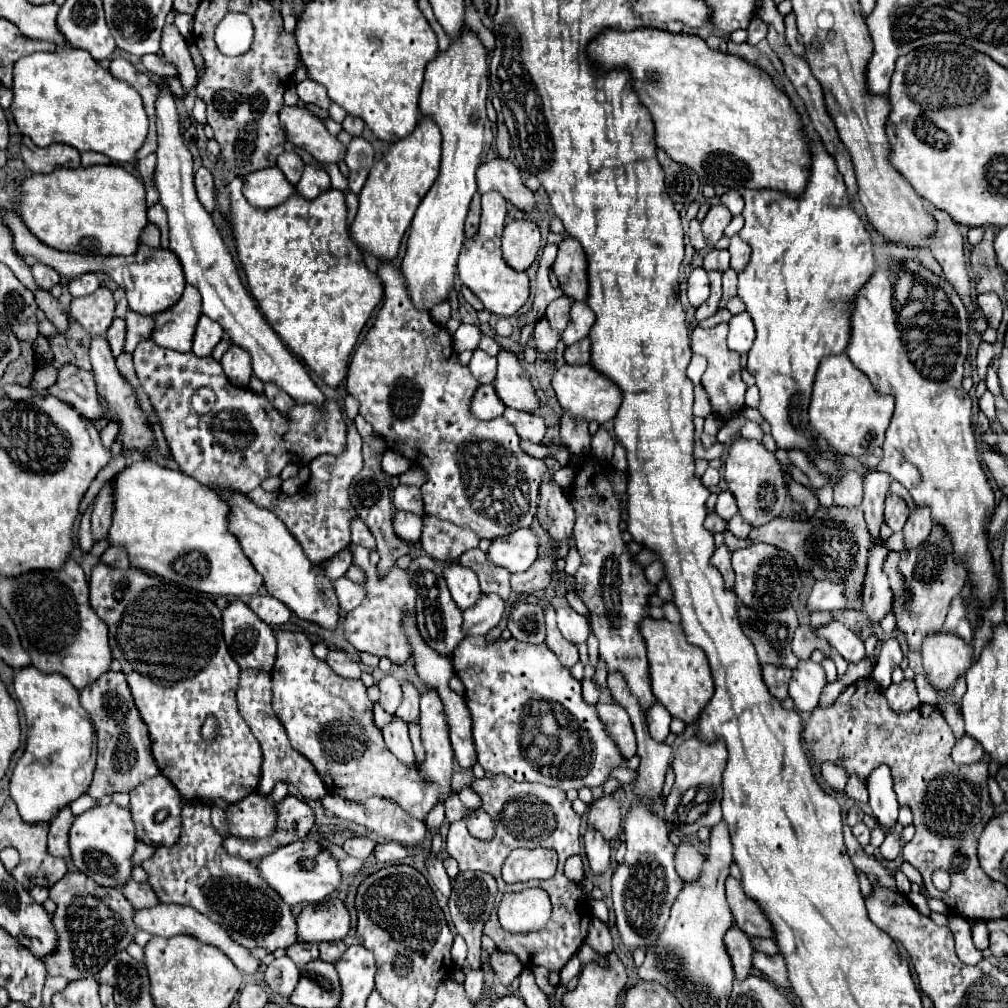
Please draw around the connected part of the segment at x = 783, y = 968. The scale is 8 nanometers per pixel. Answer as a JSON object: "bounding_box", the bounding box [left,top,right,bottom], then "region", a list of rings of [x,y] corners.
{"bounding_box":[755,953,789,987],"region":[[[755,953],[755,967],[763,971],[769,979],[775,981],[775,985],[789,987],[789,977],[787,977],[787,963],[783,955],[769,957],[765,953]]]}

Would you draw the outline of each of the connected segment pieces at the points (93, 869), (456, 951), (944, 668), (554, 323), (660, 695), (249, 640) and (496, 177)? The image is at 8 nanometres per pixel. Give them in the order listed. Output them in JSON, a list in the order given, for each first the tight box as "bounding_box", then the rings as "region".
[{"bounding_box":[69,803,137,889],"region":[[[109,803],[105,807],[97,805],[97,807],[81,813],[73,821],[73,827],[69,833],[69,845],[71,845],[73,865],[81,873],[89,875],[95,883],[99,883],[103,887],[121,889],[131,879],[137,833],[135,833],[135,823],[131,819],[131,811],[127,807]]]},{"bounding_box":[453,935,467,967],"region":[[[455,935],[455,943],[453,943],[453,961],[457,963],[457,967],[463,967],[465,955],[467,955],[467,945],[465,945],[465,941],[463,941],[461,935]]]},{"bounding_box":[921,631,973,691],"region":[[[935,631],[921,645],[923,669],[937,691],[949,691],[959,675],[971,667],[973,647],[949,631]]]},{"bounding_box":[545,295,573,333],"region":[[[561,295],[561,297],[557,297],[555,301],[551,301],[549,307],[547,307],[547,313],[545,313],[545,315],[549,317],[551,327],[555,327],[559,333],[563,333],[565,327],[567,327],[567,323],[569,323],[571,303],[573,303],[573,301],[571,301],[567,295]]]},{"bounding_box":[641,619,715,725],"region":[[[645,619],[641,623],[641,633],[647,643],[651,685],[657,701],[663,703],[675,719],[681,719],[687,725],[695,723],[715,691],[707,657],[699,647],[687,643],[681,625],[675,625],[673,629],[673,623],[667,619]]]},{"bounding_box":[223,599,277,671],"region":[[[241,599],[231,601],[223,609],[223,637],[225,637],[225,643],[229,647],[231,657],[237,661],[237,665],[241,669],[263,669],[263,671],[271,671],[273,669],[275,653],[277,653],[275,633]]]},{"bounding_box":[477,159,541,223],"region":[[[493,159],[483,163],[477,169],[477,191],[487,193],[487,191],[499,191],[501,195],[507,197],[519,211],[531,213],[533,223],[541,223],[541,213],[535,205],[535,195],[529,191],[521,179],[519,169],[511,161],[503,159]]]}]

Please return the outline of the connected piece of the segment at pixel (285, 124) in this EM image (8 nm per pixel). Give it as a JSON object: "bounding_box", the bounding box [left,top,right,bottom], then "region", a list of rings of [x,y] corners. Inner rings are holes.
{"bounding_box":[279,107,347,163],"region":[[[283,107],[283,113],[279,113],[279,119],[281,119],[281,127],[287,133],[287,141],[291,141],[293,145],[311,153],[319,163],[339,163],[339,161],[343,161],[347,147],[341,141],[337,141],[325,129],[325,123],[319,117],[315,117],[309,109],[305,109],[305,107]]]}

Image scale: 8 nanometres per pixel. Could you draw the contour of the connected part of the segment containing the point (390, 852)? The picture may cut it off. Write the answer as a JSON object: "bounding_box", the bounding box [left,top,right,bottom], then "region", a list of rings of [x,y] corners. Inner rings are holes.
{"bounding_box":[375,843,409,865],"region":[[[379,843],[379,845],[375,847],[375,857],[377,857],[377,861],[387,863],[387,865],[405,859],[407,855],[409,855],[407,847],[405,847],[405,845],[399,845],[399,843]]]}

